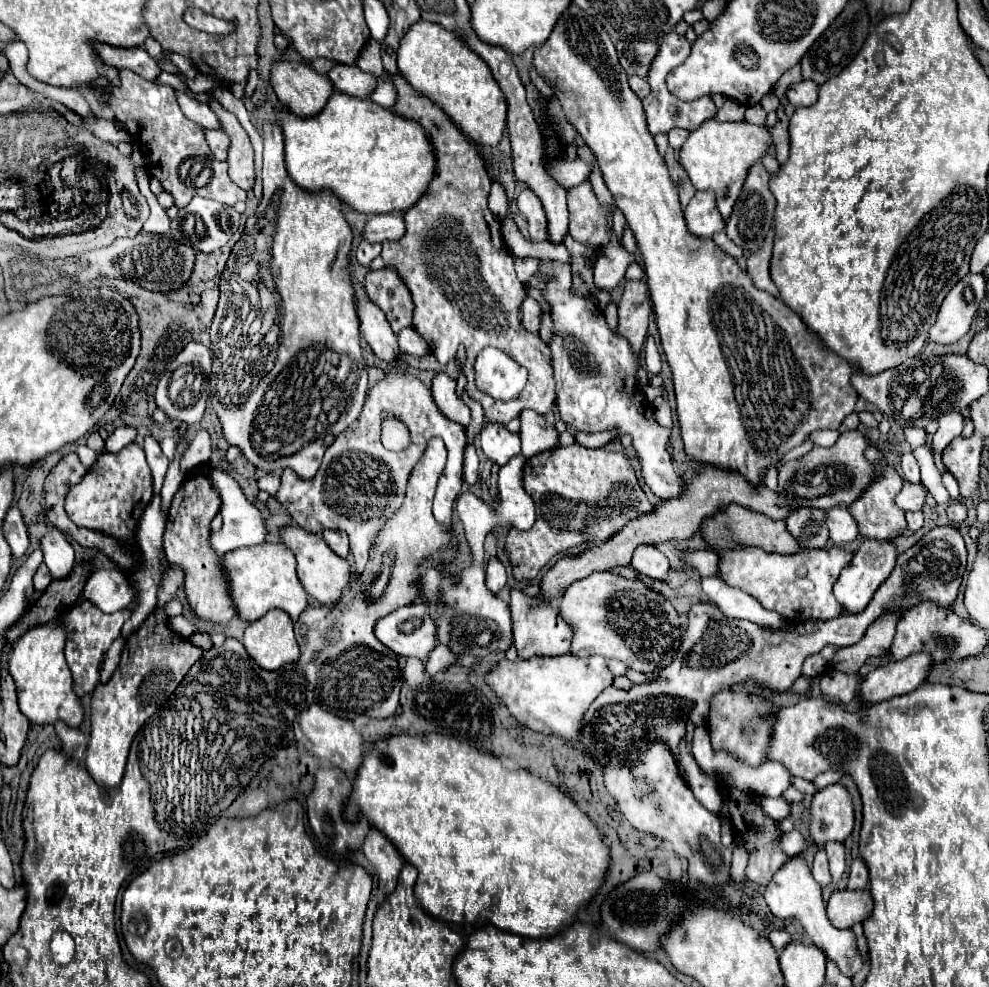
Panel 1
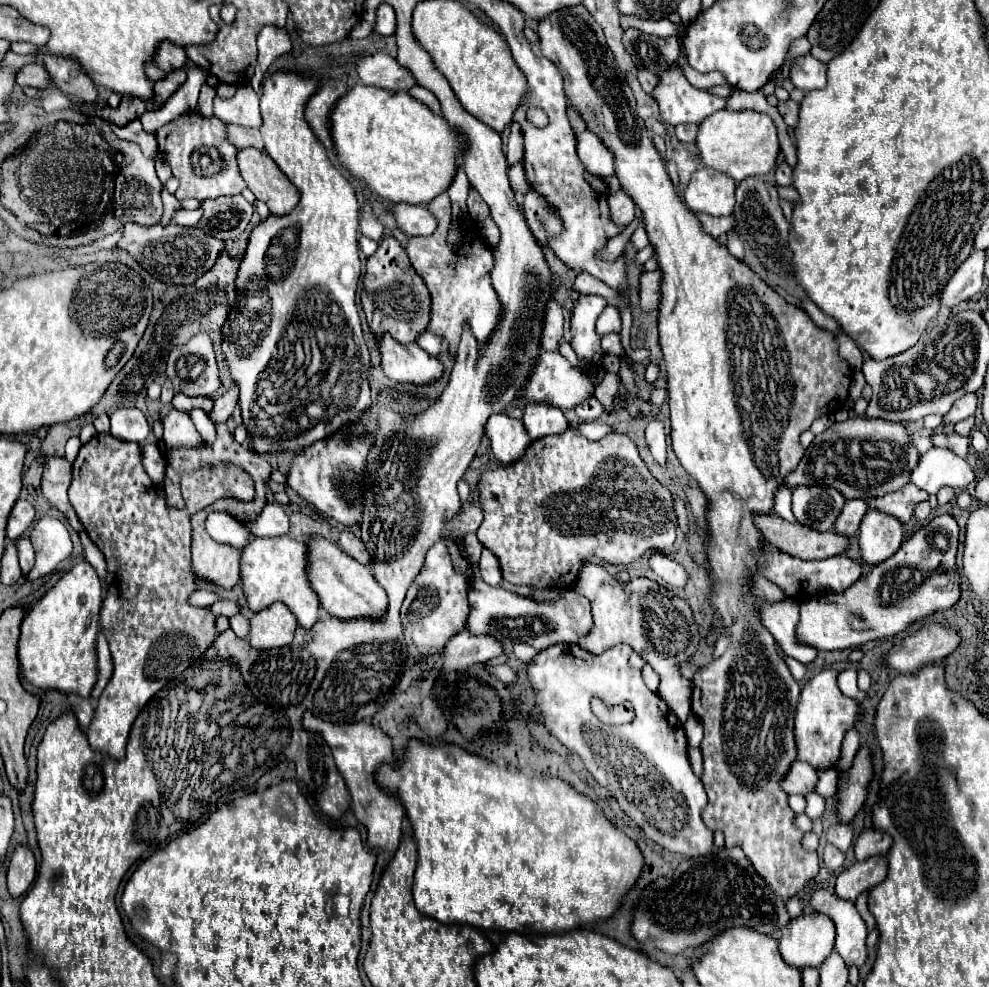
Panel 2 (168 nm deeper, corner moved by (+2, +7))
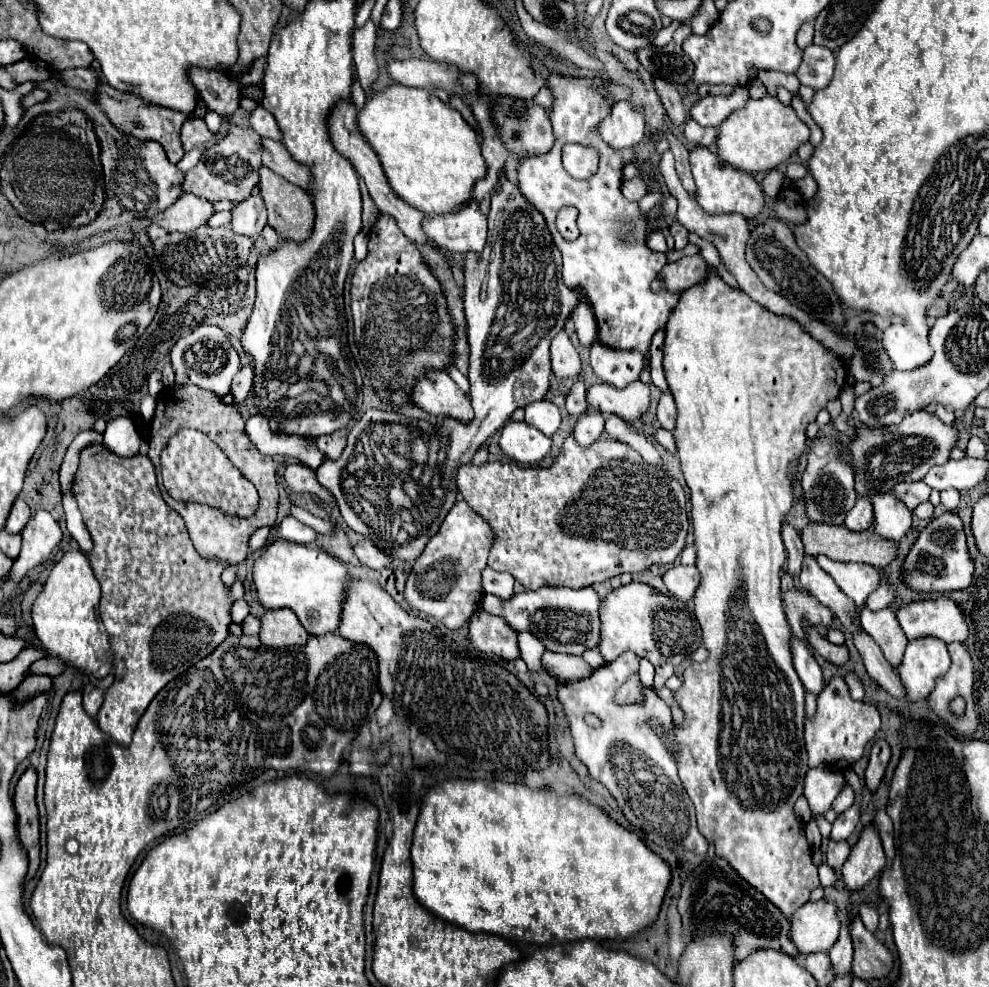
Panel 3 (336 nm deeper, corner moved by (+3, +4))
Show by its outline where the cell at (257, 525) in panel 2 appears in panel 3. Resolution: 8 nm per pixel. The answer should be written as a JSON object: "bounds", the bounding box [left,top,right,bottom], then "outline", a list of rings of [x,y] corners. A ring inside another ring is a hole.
{"bounds":[279,515,317,545],"outline":[[[291,515],[283,519],[283,523],[281,523],[281,527],[279,527],[279,533],[281,533],[283,539],[295,541],[295,543],[313,545],[313,543],[317,541],[317,533],[315,533],[311,527],[307,527],[305,523],[301,523],[301,521],[297,521],[295,517],[291,517]]]}

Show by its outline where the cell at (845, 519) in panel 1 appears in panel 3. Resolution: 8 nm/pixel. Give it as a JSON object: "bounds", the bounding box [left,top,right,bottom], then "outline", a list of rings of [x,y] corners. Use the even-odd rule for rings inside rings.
{"bounds":[845,497,873,531],"outline":[[[859,497],[855,507],[847,511],[845,517],[845,527],[851,531],[867,531],[871,529],[873,523],[873,511],[871,511],[871,499],[869,497]]]}

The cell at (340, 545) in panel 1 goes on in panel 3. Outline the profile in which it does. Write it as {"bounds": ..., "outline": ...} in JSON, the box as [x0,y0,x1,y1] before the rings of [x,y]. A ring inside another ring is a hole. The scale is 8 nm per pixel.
{"bounds":[355,539,393,569],"outline":[[[363,539],[355,545],[355,555],[359,557],[361,563],[365,563],[371,569],[383,569],[383,567],[391,565],[391,561],[393,561],[391,555],[379,551],[369,539]]]}

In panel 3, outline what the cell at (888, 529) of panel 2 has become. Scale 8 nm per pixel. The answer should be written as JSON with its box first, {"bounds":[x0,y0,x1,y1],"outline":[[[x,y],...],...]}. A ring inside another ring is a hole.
{"bounds":[873,493,913,541],"outline":[[[893,493],[887,495],[873,495],[873,509],[875,509],[875,525],[873,533],[899,541],[911,527],[913,513],[901,499],[895,499]]]}

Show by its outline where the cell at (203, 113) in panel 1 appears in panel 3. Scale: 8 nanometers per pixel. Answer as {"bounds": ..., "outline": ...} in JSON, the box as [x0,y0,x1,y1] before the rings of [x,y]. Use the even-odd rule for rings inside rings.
{"bounds":[249,107,283,141],"outline":[[[257,107],[249,113],[249,123],[251,127],[261,135],[261,137],[267,137],[267,139],[275,139],[275,141],[281,141],[283,135],[279,131],[279,125],[275,123],[275,117],[271,113],[267,113],[265,107]]]}

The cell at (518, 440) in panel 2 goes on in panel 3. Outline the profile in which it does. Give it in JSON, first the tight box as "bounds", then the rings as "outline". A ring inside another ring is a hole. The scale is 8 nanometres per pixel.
{"bounds":[499,421,553,463],"outline":[[[509,421],[501,431],[499,445],[517,463],[539,463],[549,455],[553,441],[527,423]]]}

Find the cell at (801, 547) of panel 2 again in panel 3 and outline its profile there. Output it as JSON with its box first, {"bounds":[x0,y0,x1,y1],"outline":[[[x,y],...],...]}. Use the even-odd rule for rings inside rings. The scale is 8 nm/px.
{"bounds":[801,523,897,567],"outline":[[[811,523],[803,529],[801,541],[805,545],[807,555],[827,555],[833,561],[859,561],[869,563],[873,567],[887,567],[897,557],[897,543],[887,543],[887,539],[879,539],[873,531],[849,531],[847,527],[833,527],[823,523]]]}

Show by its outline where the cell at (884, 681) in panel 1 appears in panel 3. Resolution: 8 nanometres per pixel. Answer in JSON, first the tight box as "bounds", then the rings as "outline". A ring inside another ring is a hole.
{"bounds":[897,595,969,643],"outline":[[[945,595],[935,601],[911,601],[901,605],[897,619],[907,639],[931,635],[945,643],[963,643],[969,637],[969,627],[959,603]]]}

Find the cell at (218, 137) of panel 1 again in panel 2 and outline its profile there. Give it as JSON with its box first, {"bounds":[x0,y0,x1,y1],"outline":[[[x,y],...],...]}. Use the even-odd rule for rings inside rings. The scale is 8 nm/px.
{"bounds":[226,124,264,150],"outline":[[[228,124],[228,126],[226,126],[226,132],[228,132],[228,142],[234,144],[236,148],[254,146],[254,148],[258,148],[258,150],[264,150],[260,132],[254,130],[254,128],[242,128],[242,126]]]}

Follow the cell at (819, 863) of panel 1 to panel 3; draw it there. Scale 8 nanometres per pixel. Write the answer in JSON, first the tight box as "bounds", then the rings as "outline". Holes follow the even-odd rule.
{"bounds":[827,841,851,871],"outline":[[[829,841],[829,847],[827,847],[827,865],[831,867],[831,869],[835,869],[835,871],[841,871],[841,867],[843,867],[843,863],[847,861],[847,857],[849,857],[849,851],[851,851],[851,847],[847,845],[847,841]]]}

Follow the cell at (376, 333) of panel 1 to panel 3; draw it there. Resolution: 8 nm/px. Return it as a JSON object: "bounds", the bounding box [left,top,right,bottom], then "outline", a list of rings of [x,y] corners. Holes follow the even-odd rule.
{"bounds":[413,371,471,423],"outline":[[[429,371],[421,377],[413,389],[413,401],[435,417],[459,419],[461,423],[471,421],[471,399],[453,383],[447,373]]]}

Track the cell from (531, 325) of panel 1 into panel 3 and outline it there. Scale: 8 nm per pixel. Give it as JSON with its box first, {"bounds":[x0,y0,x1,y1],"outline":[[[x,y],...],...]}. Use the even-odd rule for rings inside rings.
{"bounds":[551,331,581,383],"outline":[[[561,331],[551,343],[551,361],[553,361],[553,375],[555,383],[561,383],[569,377],[581,375],[581,359],[575,351],[571,339],[565,331]]]}

